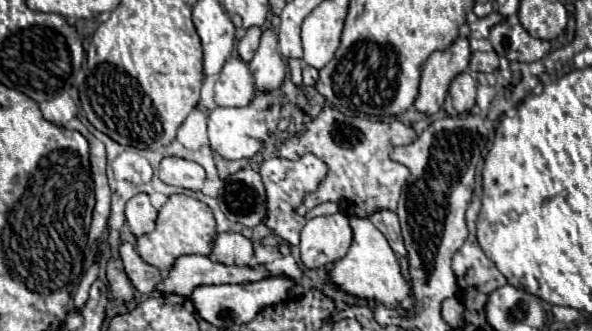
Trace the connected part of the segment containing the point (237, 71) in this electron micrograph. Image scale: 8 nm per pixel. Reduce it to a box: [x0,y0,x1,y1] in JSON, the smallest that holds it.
[214,56,254,106]

